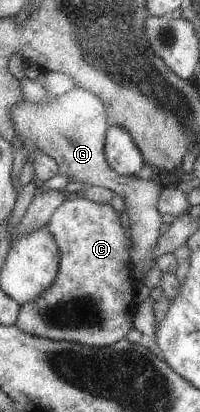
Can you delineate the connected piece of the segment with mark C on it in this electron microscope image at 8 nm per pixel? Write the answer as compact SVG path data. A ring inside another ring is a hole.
M75 195L69 198L50 219L48 223L53 235L60 243L63 257L60 265L60 275L55 285L51 286L36 302L22 304L16 325L25 332L57 341L68 341L93 347L107 347L125 338L127 331L133 327L136 311L134 295L131 293L133 279L129 277L129 239L119 221L119 215L111 205ZM123 271L127 291L115 289L115 273Z

